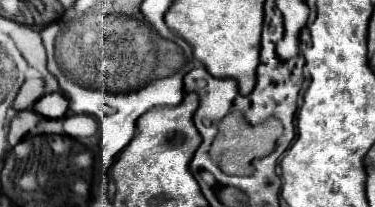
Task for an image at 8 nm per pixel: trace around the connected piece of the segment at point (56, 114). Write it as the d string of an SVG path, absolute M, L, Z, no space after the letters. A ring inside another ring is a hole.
M58 91L48 93L38 101L38 105L34 105L34 111L50 119L62 119L66 117L66 111L68 111L68 99Z

